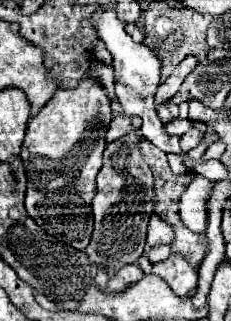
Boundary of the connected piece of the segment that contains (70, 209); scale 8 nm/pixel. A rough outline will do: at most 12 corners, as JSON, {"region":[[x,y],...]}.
{"region":[[94,79],[58,89],[22,143],[26,211],[84,251],[112,121]]}

